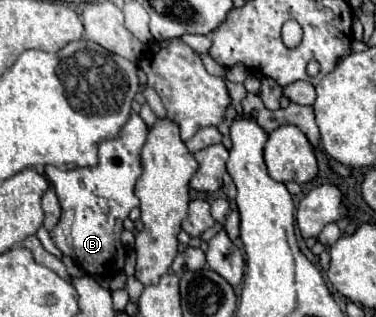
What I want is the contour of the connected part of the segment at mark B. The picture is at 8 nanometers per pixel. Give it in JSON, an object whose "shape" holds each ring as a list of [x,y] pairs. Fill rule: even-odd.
{"shape":[[[132,113],[128,123],[122,127],[118,139],[102,141],[98,151],[98,165],[86,169],[64,171],[48,165],[46,177],[54,183],[56,195],[62,205],[62,215],[56,227],[50,231],[56,247],[72,257],[88,275],[94,277],[114,277],[122,273],[126,251],[120,241],[124,231],[122,223],[130,209],[138,207],[138,197],[134,195],[134,185],[142,175],[140,151],[146,143],[146,125],[140,115]],[[72,219],[72,225],[70,225]]]}

